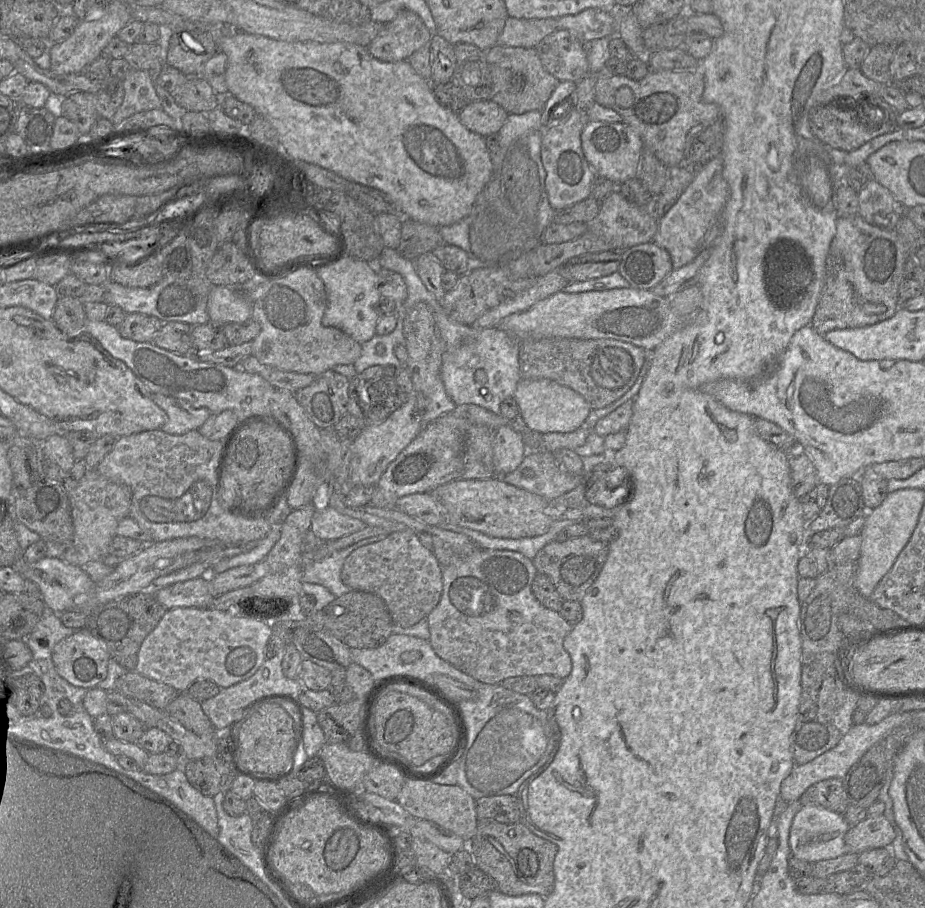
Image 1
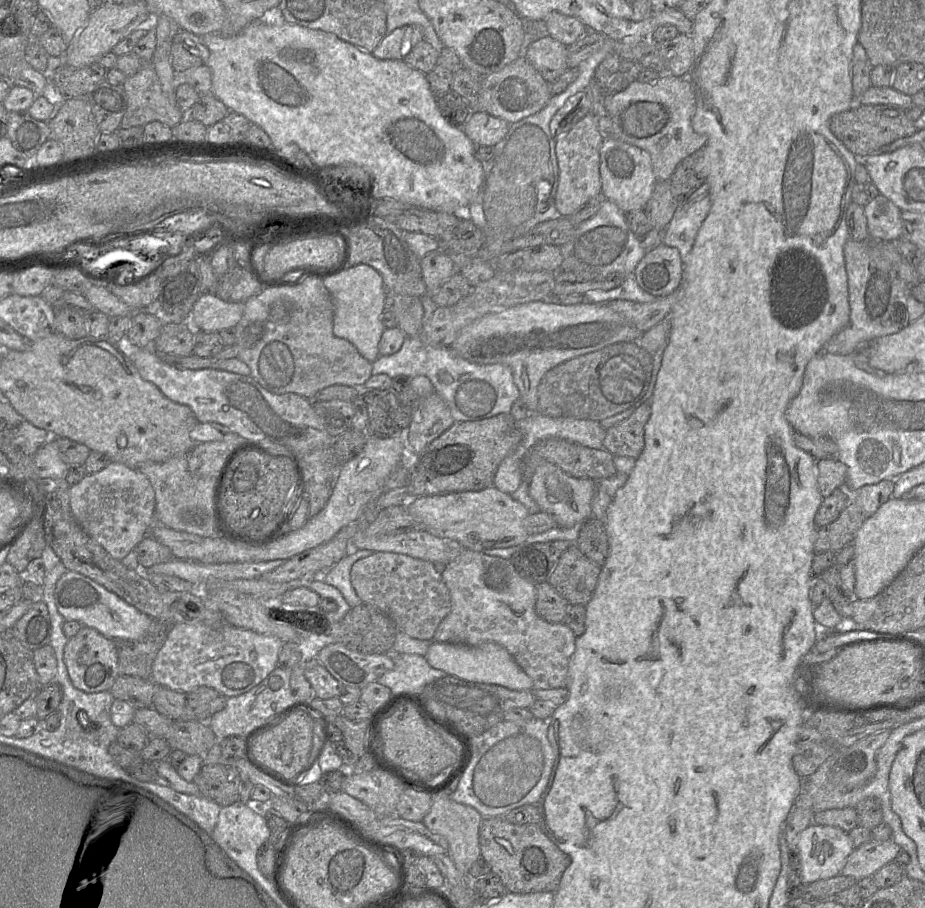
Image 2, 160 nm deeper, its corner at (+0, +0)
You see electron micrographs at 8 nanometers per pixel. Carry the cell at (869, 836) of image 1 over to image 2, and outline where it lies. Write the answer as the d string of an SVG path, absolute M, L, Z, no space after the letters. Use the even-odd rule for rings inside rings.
M870 840L854 848L840 874L856 881L872 876L887 863L893 862L900 847L892 840L876 842Z

